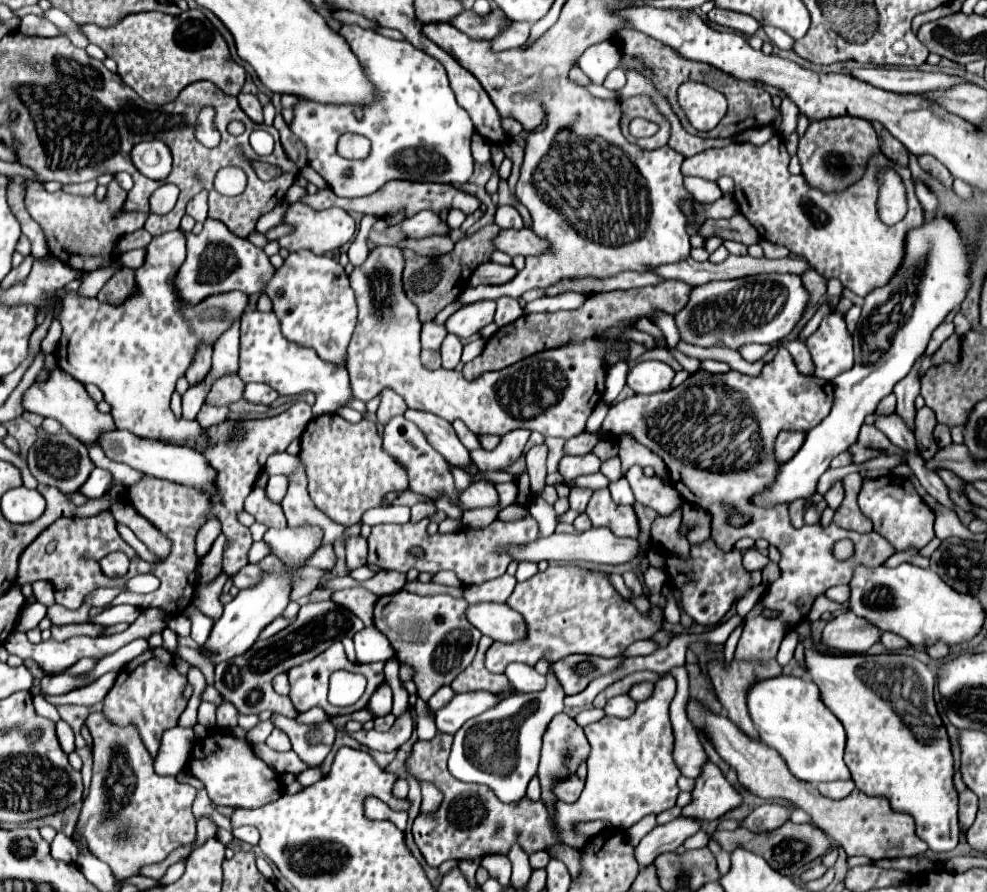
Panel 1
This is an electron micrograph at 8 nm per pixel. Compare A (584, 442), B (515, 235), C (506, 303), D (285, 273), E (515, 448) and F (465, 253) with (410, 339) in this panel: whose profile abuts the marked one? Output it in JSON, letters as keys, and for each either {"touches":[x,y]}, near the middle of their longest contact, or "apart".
{"A":{"touches":[575,435]},"B":"apart","C":"apart","D":{"touches":[357,317]},"E":{"touches":[516,429]},"F":{"touches":[405,291]}}

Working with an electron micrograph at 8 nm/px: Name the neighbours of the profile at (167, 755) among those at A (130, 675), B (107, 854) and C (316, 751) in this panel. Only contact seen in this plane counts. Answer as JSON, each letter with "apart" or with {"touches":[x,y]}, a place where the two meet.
{"A":{"touches":[160,738]},"B":{"touches":[159,773]},"C":"apart"}

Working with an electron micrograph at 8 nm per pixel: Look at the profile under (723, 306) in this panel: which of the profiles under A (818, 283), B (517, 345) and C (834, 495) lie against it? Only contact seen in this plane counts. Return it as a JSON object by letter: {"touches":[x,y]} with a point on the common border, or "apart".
{"A":{"touches":[805,290]},"B":{"touches":[685,303]},"C":"apart"}

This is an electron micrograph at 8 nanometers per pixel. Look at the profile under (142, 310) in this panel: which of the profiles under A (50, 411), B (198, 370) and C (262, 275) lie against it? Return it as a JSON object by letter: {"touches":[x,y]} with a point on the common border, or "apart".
{"A":{"touches":[70,375]},"B":{"touches":[194,354]},"C":{"touches":[178,272]}}

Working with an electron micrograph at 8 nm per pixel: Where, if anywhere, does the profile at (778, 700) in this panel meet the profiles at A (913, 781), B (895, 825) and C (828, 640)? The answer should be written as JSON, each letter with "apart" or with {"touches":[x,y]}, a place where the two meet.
{"A":{"touches":[837,718]},"B":{"touches":[786,763]},"C":"apart"}

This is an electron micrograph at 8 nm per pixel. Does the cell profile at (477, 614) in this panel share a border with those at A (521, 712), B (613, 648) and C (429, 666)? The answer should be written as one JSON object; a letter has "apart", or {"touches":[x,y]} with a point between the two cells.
{"A":"apart","B":{"touches":[523,622]},"C":{"touches":[470,621]}}

